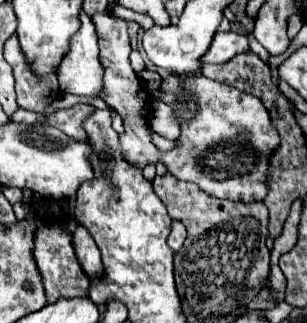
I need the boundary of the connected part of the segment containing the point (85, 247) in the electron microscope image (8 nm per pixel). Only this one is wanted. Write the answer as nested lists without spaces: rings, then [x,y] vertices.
[[[76,222],[76,230],[72,232],[72,244],[74,244],[74,252],[78,256],[82,270],[86,272],[86,276],[92,280],[102,276],[100,250],[98,250],[96,242],[92,240],[92,236],[88,234],[88,230],[80,222]]]

